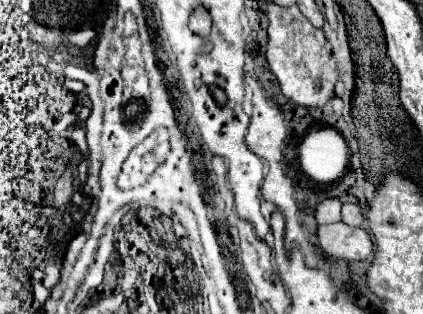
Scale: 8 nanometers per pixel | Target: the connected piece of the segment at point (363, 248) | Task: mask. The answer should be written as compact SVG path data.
M344 222L318 226L318 244L328 256L342 258L346 262L366 260L374 248L368 232Z

